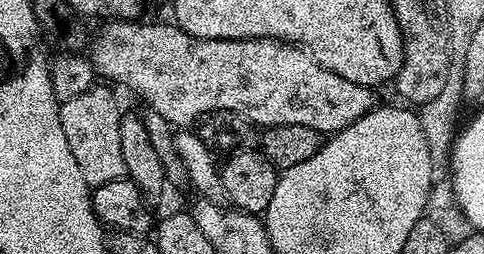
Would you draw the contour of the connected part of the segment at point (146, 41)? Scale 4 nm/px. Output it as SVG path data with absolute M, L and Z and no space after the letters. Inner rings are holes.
M113 19L108 23L102 24L105 26L103 26L94 37L92 34L91 40L88 42L87 56L89 62L93 64L94 74L96 74L98 78L104 79L109 83L118 81L119 84L126 85L129 89L134 89L134 91L149 104L148 108L163 119L167 119L170 126L193 127L206 115L224 111L226 113L240 113L241 116L252 121L253 124L258 127L294 125L295 127L311 127L322 135L332 135L338 133L341 129L345 129L351 123L355 123L363 115L367 115L370 109L374 108L374 90L370 88L370 86L351 83L351 79L343 79L343 75L335 75L335 71L323 67L312 55L306 52L304 48L298 47L292 43L286 43L271 37L252 37L251 39L243 39L242 41L232 41L231 39L203 39L202 37L196 37L187 31L183 31L176 23L168 23L169 25L140 25L141 23L142 22L137 19Z

